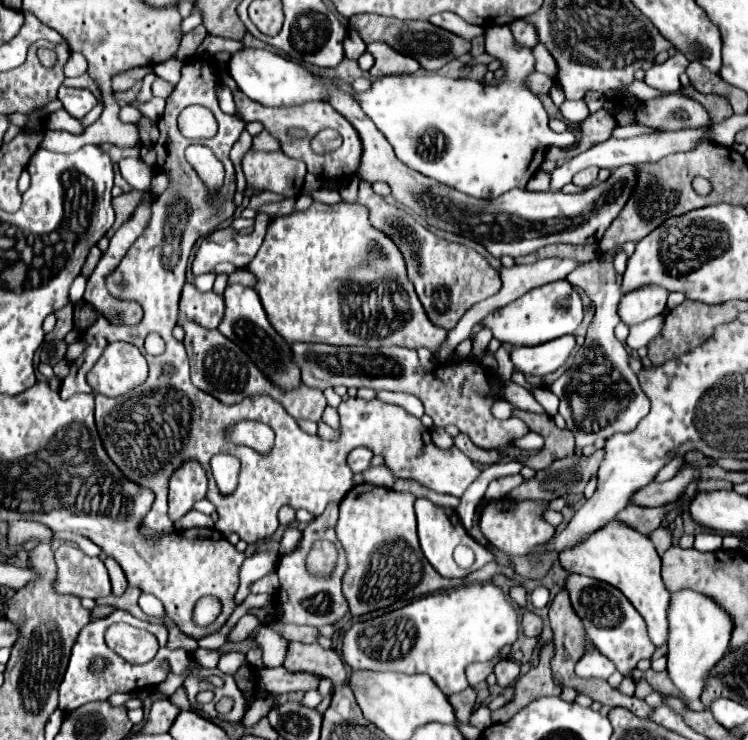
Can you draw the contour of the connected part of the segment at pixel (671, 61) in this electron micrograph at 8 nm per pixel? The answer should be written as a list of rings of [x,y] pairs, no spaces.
[[[682,53],[668,57],[664,63],[654,65],[646,71],[646,83],[660,91],[678,91],[680,89],[680,75],[688,67],[688,59]]]

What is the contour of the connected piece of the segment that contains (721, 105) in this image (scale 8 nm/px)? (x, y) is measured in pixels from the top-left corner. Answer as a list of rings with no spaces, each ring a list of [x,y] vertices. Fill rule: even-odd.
[[[684,87],[684,95],[696,99],[700,105],[704,105],[704,109],[710,113],[712,123],[722,123],[724,119],[728,119],[732,115],[732,107],[730,107],[728,99],[724,99],[720,95],[704,95],[704,93],[698,93],[694,87]]]

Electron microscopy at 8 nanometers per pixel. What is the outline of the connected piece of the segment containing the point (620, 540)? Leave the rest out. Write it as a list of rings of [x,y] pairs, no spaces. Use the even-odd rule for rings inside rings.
[[[610,521],[606,527],[598,529],[584,543],[566,549],[560,553],[560,563],[570,573],[582,573],[600,581],[606,581],[620,589],[626,599],[636,607],[636,611],[644,617],[648,625],[650,641],[656,647],[666,645],[668,641],[668,605],[670,593],[664,589],[664,581],[660,575],[660,555],[656,553],[652,541],[642,537],[642,533],[618,523]]]

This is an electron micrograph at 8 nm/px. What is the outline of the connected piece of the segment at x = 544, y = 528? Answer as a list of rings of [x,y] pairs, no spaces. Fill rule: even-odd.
[[[504,497],[484,505],[478,525],[490,545],[512,557],[524,557],[536,545],[542,545],[554,537],[554,527],[544,519],[546,509],[548,501],[512,501]]]

